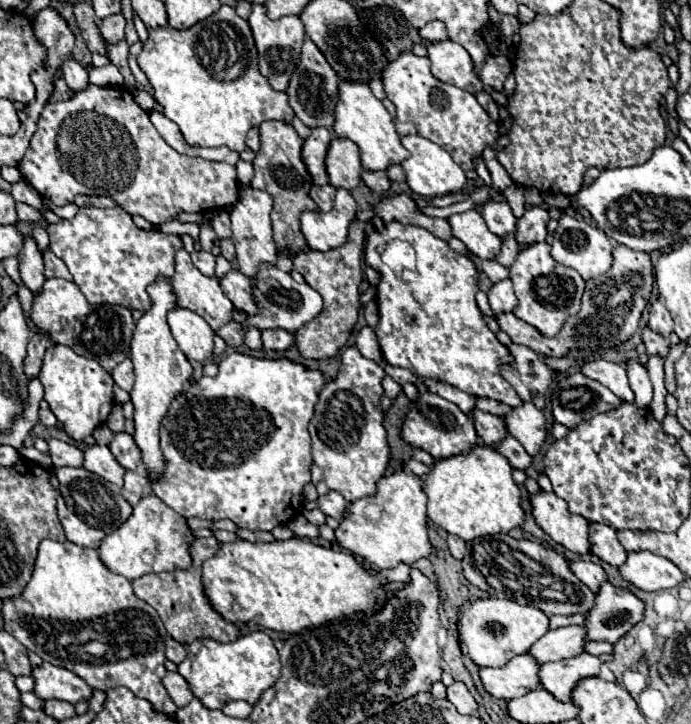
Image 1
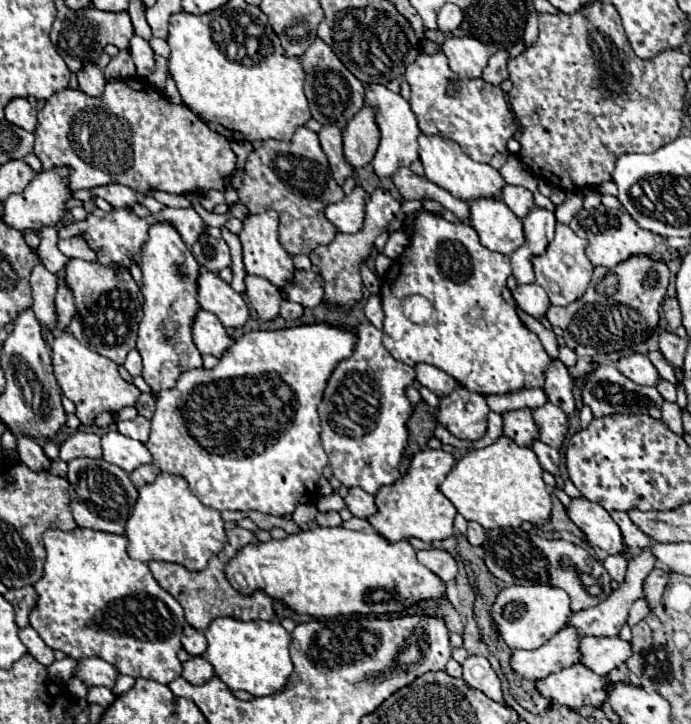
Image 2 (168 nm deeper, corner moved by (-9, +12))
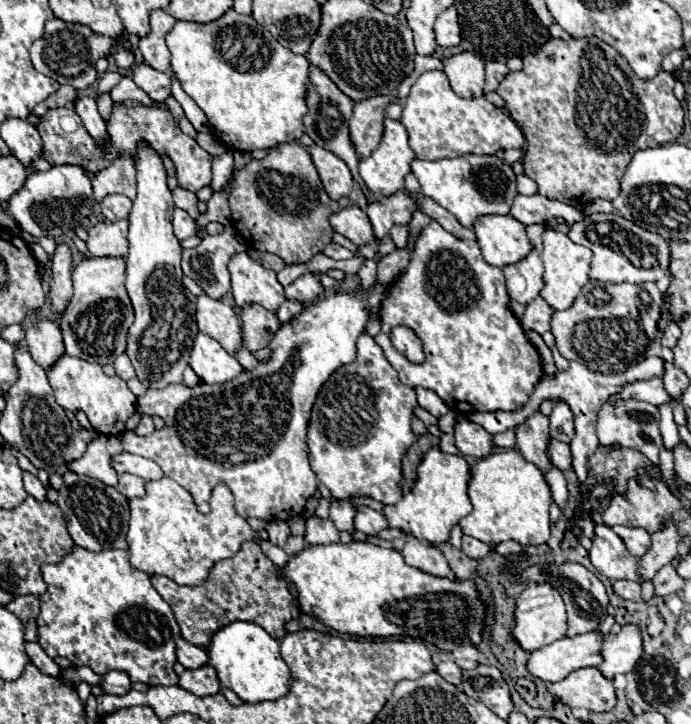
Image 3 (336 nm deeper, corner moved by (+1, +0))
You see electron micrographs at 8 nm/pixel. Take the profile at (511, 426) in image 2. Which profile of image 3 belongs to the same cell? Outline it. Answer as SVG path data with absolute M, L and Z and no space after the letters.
M534 412L524 424L516 428L516 446L522 452L522 456L536 464L542 472L552 468L552 462L548 460L548 416Z

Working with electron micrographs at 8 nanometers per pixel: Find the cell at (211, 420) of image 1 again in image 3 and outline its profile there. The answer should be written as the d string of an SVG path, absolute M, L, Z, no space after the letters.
M376 282L368 290L360 288L354 292L336 292L318 300L300 316L282 324L282 328L274 334L270 342L270 362L258 362L254 370L244 370L236 380L230 380L226 384L198 384L194 388L188 388L186 384L168 384L160 390L148 388L144 396L136 398L136 410L162 416L166 426L152 432L150 436L124 432L124 436L120 436L124 450L154 460L168 478L176 480L194 496L200 512L208 512L210 492L222 480L230 486L236 500L236 512L244 518L256 516L270 522L302 514L306 500L318 488L318 480L310 468L306 452L306 428L312 404L320 386L330 378L330 374L356 358L356 340L366 330L368 320L372 316L378 318L380 304L386 296L388 284Z

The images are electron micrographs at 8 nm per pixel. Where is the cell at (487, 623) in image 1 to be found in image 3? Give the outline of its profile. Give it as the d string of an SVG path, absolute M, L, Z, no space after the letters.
M538 584L526 588L516 600L516 626L514 626L516 642L524 650L534 652L542 646L560 640L564 634L566 634L566 606L558 588L552 584Z

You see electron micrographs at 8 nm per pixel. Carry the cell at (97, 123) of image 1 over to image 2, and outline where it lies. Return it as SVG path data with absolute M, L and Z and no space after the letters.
M120 80L120 82L106 82L106 88L102 92L102 96L86 96L86 92L82 90L72 90L72 88L66 88L62 92L56 92L54 96L50 96L44 104L44 108L38 112L38 126L36 126L36 132L34 132L36 140L34 140L34 154L40 158L42 162L42 170L46 172L46 168L58 168L58 164L66 164L66 168L70 168L70 190L76 192L76 190L90 190L90 188L96 188L96 186L106 186L106 184L124 184L124 186L130 186L134 192L142 194L142 196L152 196L152 190L162 190L162 192L168 192L168 194L202 194L202 192L208 192L208 190L220 190L224 188L224 182L226 182L226 176L232 174L234 166L236 166L236 154L232 152L230 148L230 142L220 136L218 132L212 132L196 114L192 114L192 110L188 110L186 106L178 106L178 104L172 104L168 102L168 98L164 98L164 94L160 94L152 84L146 84L142 80Z

